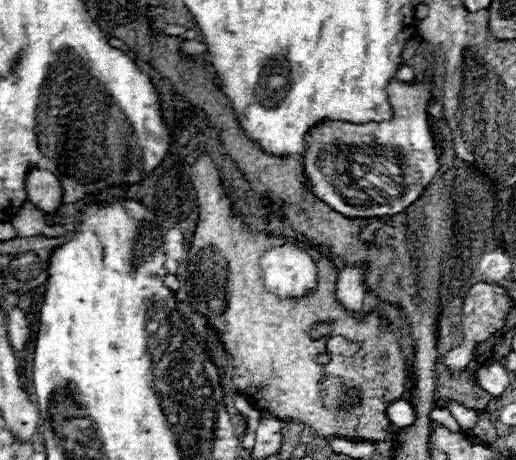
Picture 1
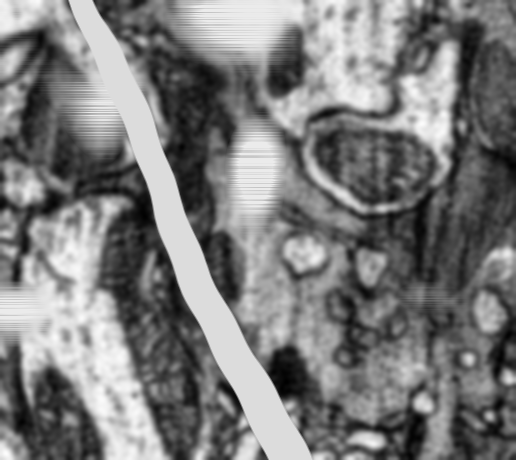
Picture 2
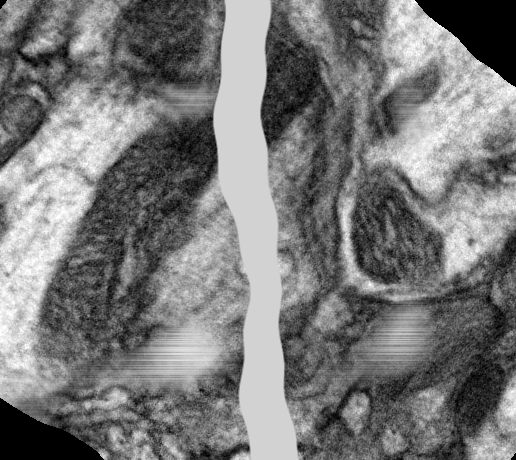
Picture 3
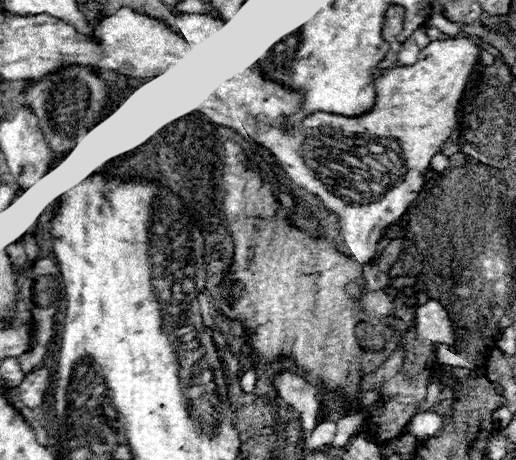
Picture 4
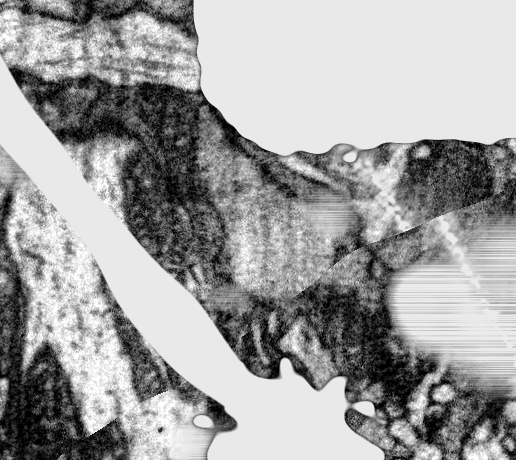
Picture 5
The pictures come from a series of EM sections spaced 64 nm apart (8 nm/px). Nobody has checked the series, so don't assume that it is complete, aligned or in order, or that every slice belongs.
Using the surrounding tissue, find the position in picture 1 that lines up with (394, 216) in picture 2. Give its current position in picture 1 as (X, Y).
(381, 221)

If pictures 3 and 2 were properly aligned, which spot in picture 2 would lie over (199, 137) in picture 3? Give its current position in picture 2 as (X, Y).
(182, 174)

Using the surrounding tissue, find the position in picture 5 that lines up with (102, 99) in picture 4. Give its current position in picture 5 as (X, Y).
(108, 107)

